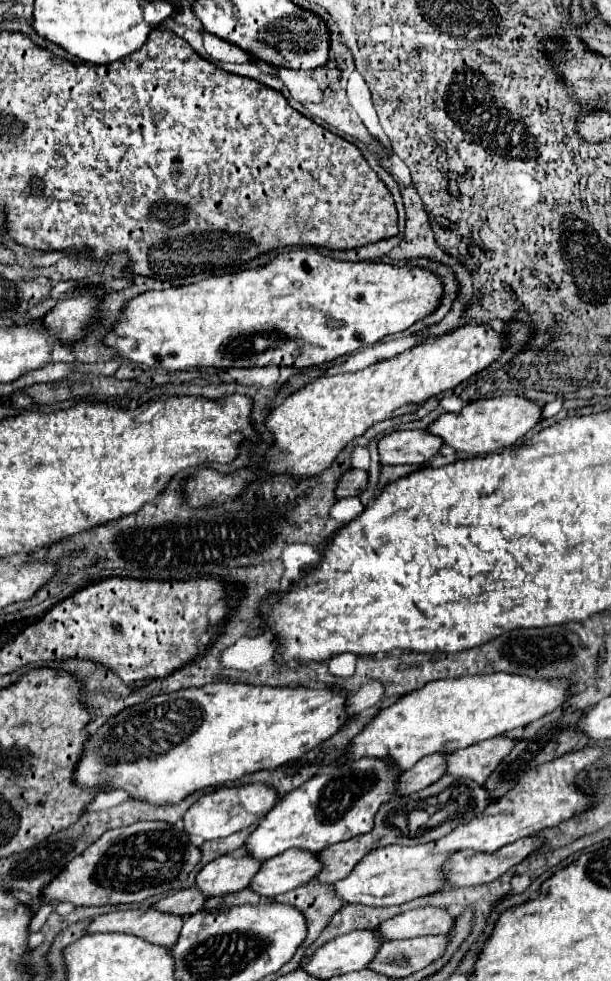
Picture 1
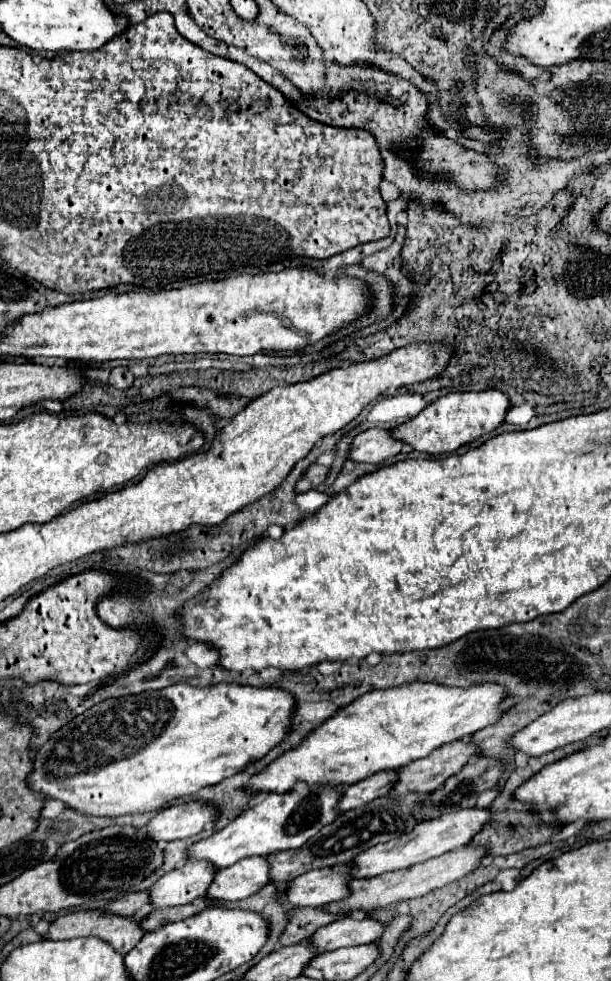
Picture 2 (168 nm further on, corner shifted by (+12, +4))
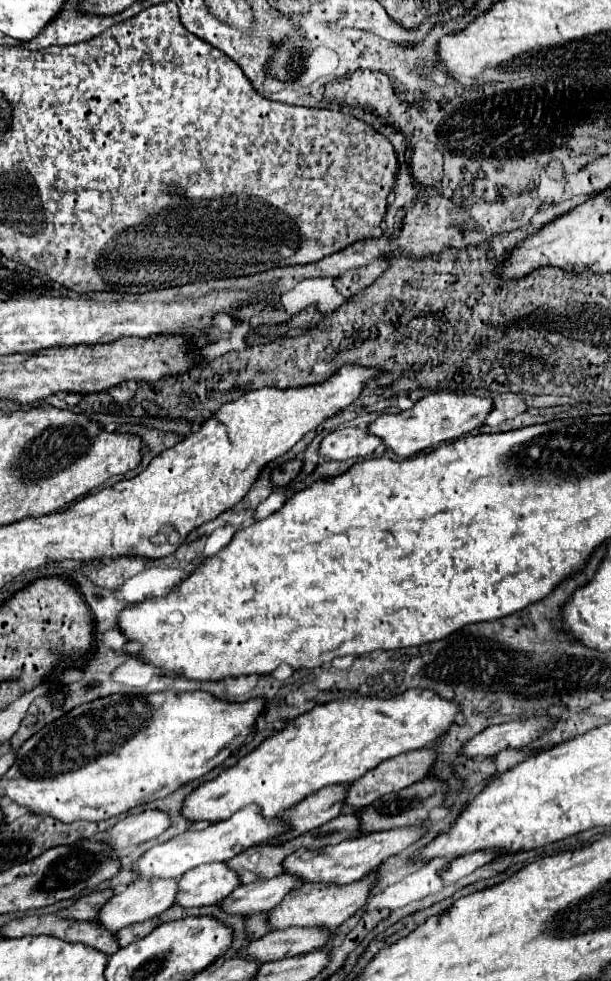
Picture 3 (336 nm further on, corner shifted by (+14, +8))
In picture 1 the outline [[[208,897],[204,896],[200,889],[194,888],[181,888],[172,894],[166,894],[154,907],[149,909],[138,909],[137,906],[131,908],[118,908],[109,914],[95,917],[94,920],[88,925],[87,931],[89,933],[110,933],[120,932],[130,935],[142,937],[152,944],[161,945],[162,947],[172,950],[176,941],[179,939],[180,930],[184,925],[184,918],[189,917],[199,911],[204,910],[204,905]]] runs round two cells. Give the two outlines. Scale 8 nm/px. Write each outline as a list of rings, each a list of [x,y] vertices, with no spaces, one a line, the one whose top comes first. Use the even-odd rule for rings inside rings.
[[[181,888],[172,894],[166,894],[159,902],[154,905],[154,908],[160,912],[174,914],[183,918],[189,917],[199,911],[204,910],[204,905],[208,897],[204,896],[200,889]]]
[[[154,907],[149,909],[118,908],[109,914],[95,917],[88,925],[89,933],[120,932],[142,937],[152,944],[172,950],[179,939],[184,918],[160,912]]]

